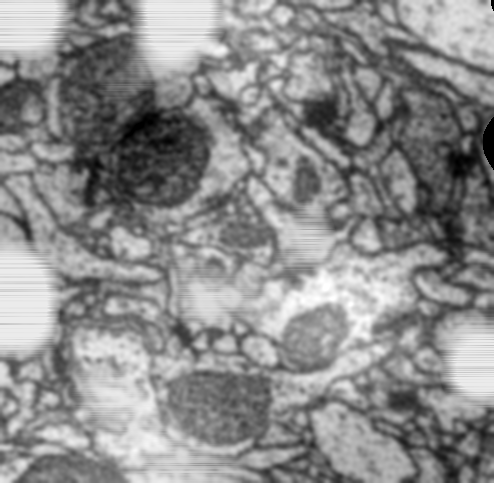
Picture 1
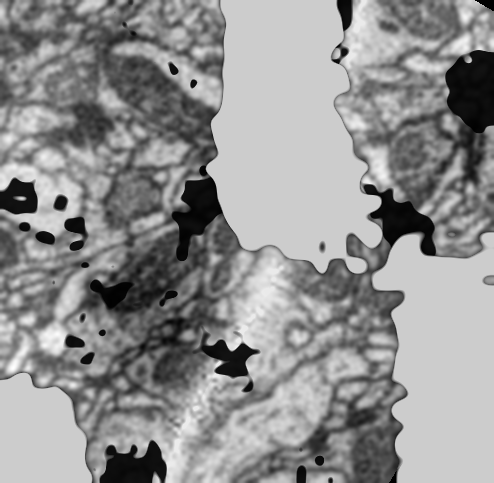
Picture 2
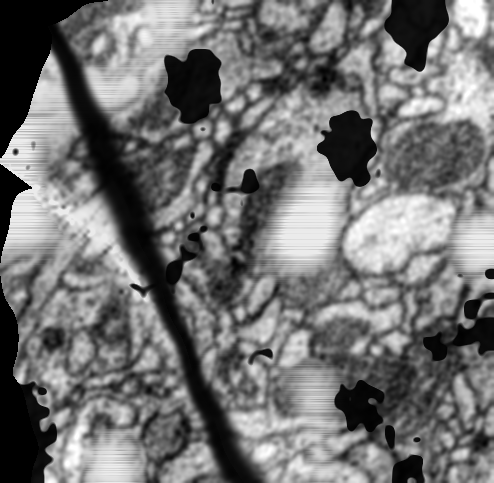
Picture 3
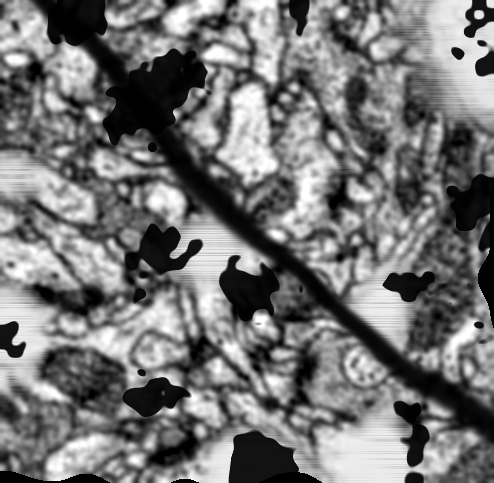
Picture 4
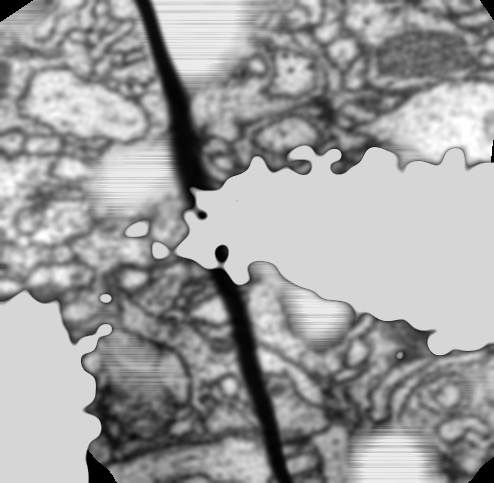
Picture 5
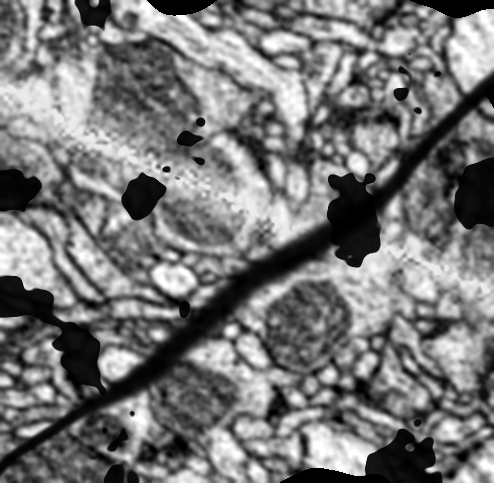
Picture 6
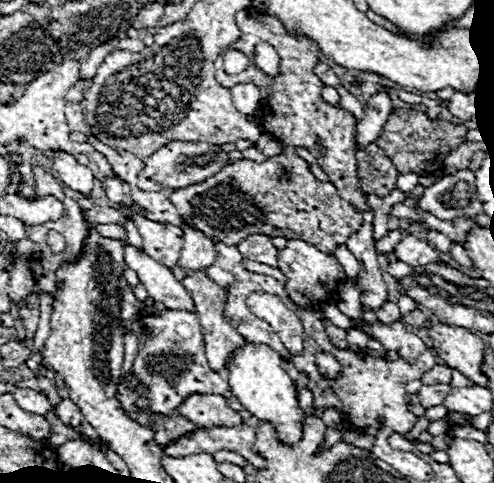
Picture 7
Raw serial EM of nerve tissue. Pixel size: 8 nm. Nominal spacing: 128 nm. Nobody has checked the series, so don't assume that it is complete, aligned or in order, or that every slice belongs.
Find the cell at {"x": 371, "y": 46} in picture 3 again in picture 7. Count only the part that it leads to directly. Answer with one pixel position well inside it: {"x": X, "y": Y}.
{"x": 334, "y": 315}

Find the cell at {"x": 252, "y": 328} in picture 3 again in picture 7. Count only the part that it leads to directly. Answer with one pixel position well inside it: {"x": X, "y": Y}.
{"x": 164, "y": 241}

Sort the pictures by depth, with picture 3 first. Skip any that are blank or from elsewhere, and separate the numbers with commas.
3, 2, 7, 5, 1, 6, 4

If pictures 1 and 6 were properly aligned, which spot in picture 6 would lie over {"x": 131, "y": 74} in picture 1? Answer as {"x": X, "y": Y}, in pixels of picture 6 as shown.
{"x": 161, "y": 83}

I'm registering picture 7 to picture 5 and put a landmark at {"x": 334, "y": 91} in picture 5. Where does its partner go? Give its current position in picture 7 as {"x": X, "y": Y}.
{"x": 18, "y": 272}

